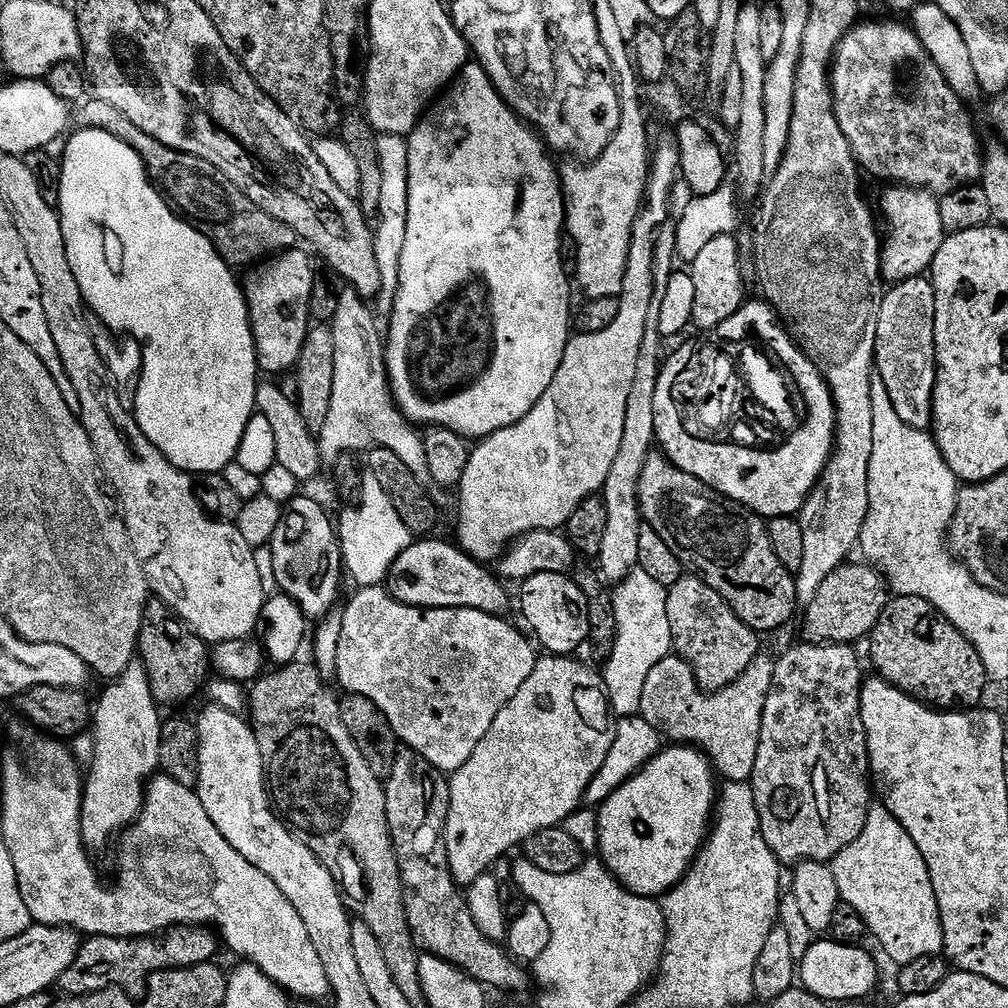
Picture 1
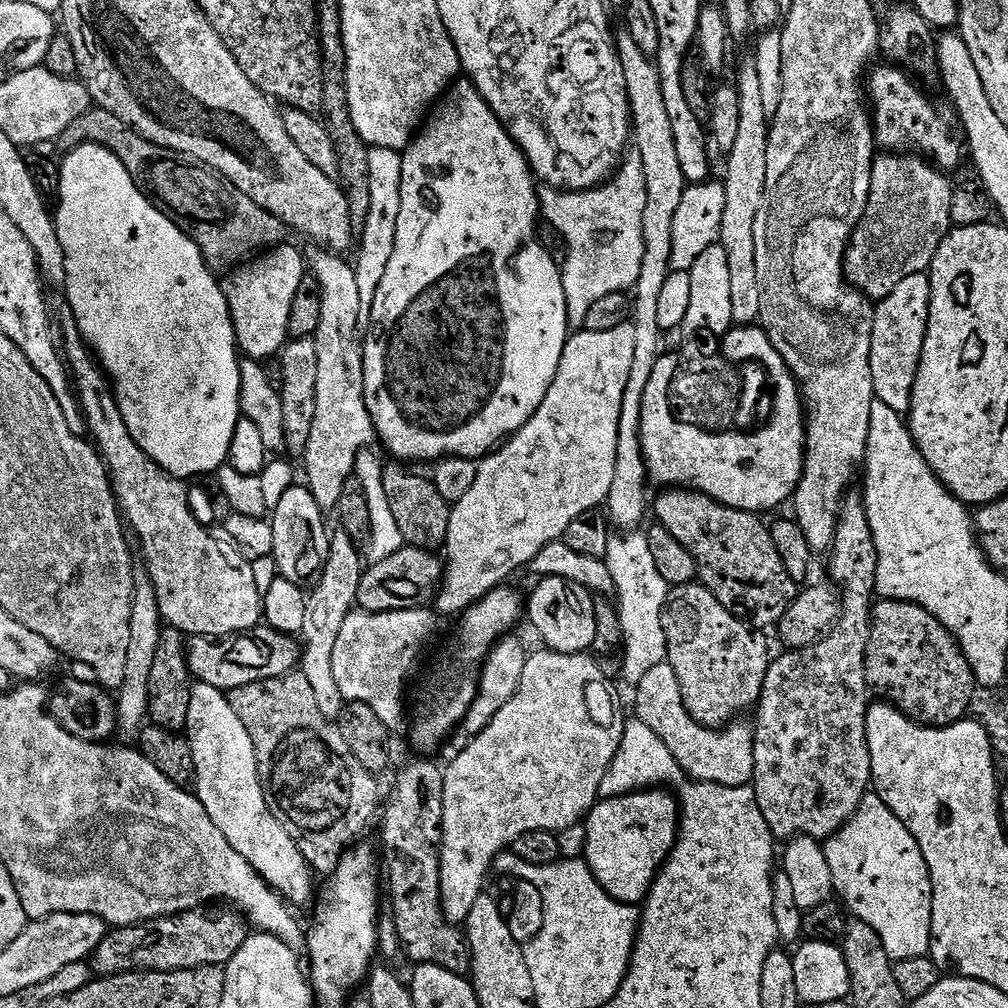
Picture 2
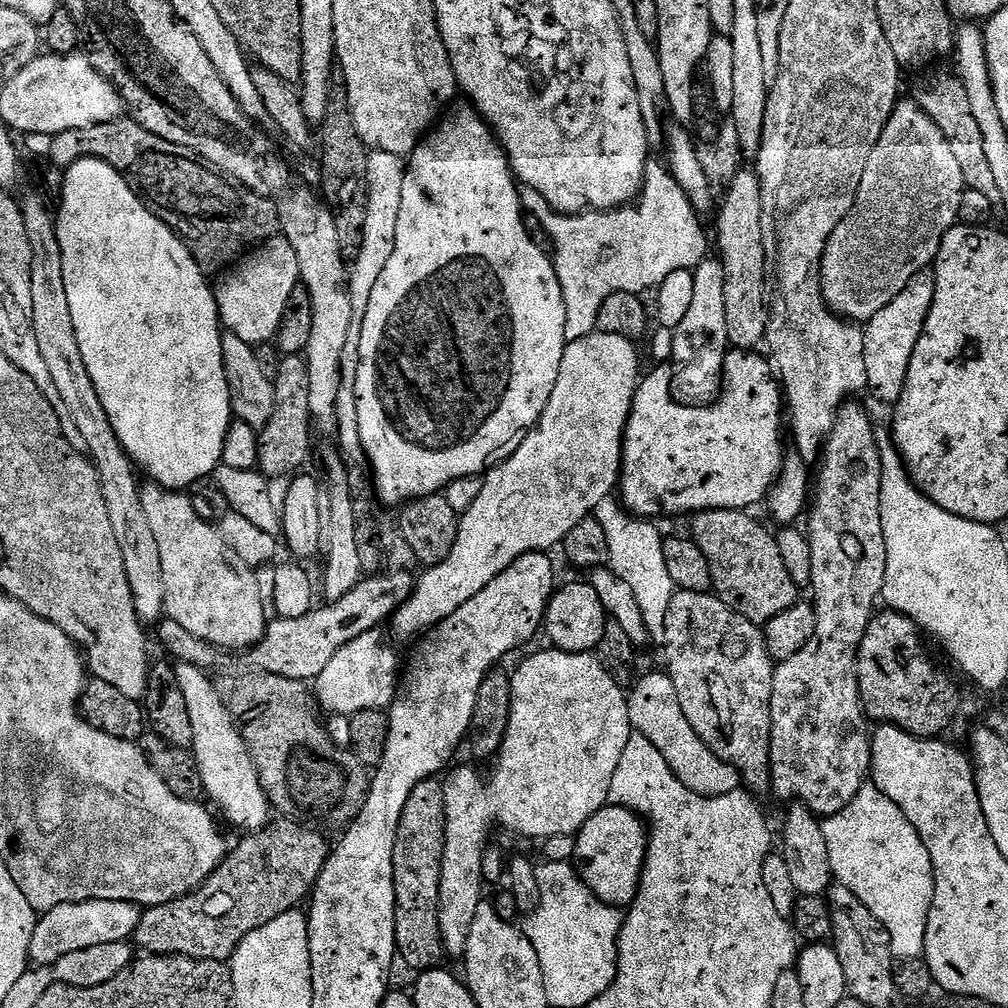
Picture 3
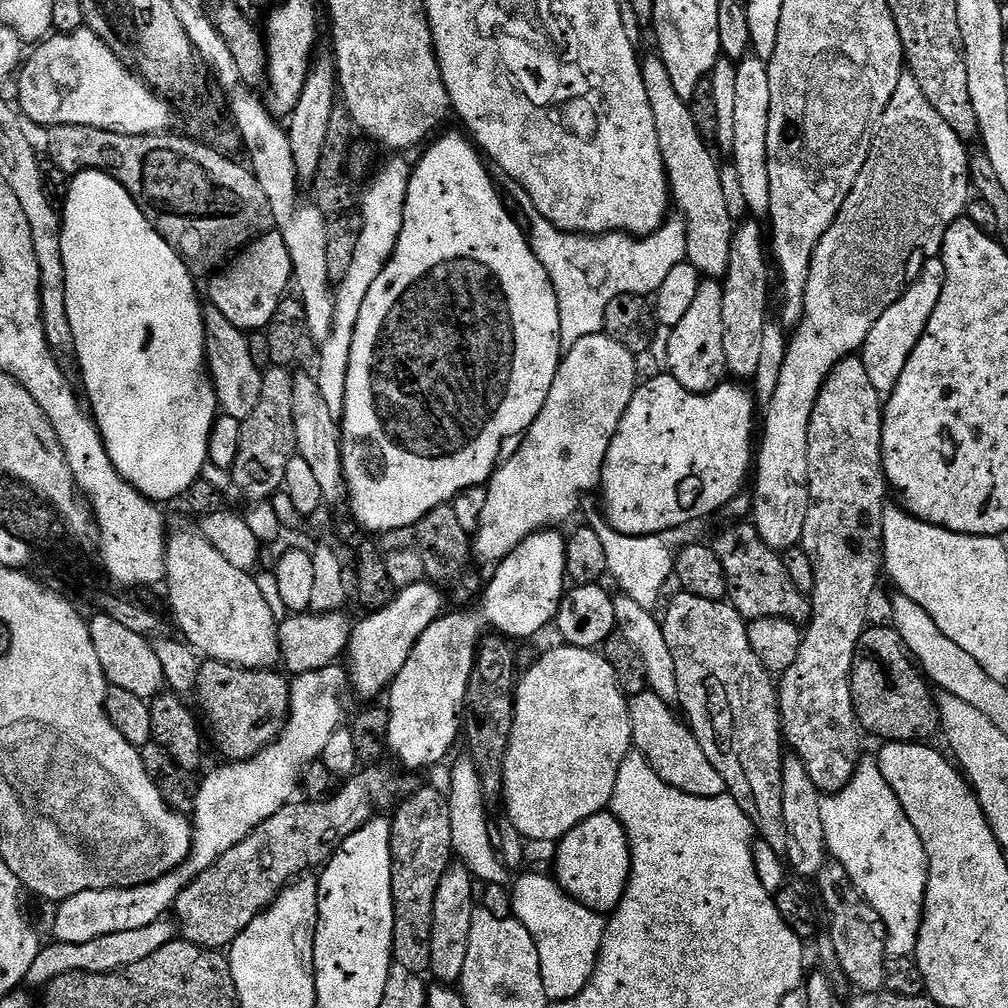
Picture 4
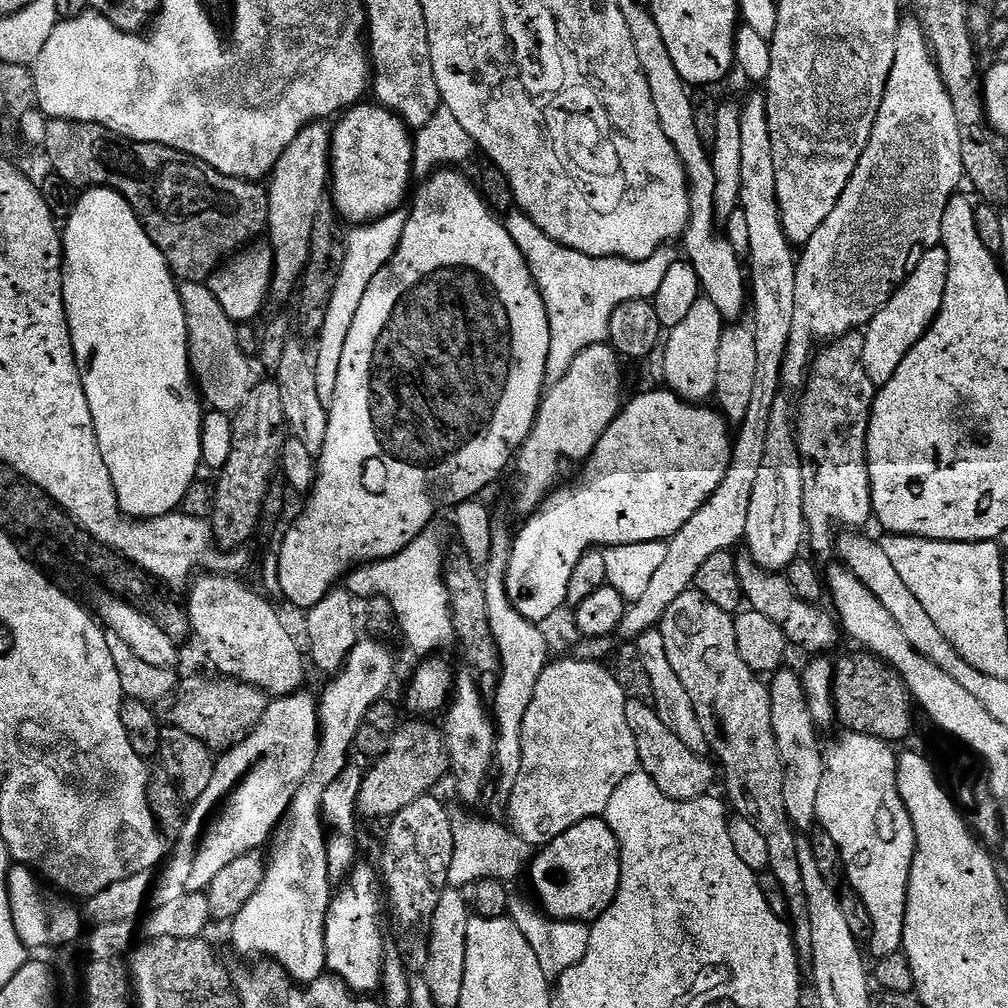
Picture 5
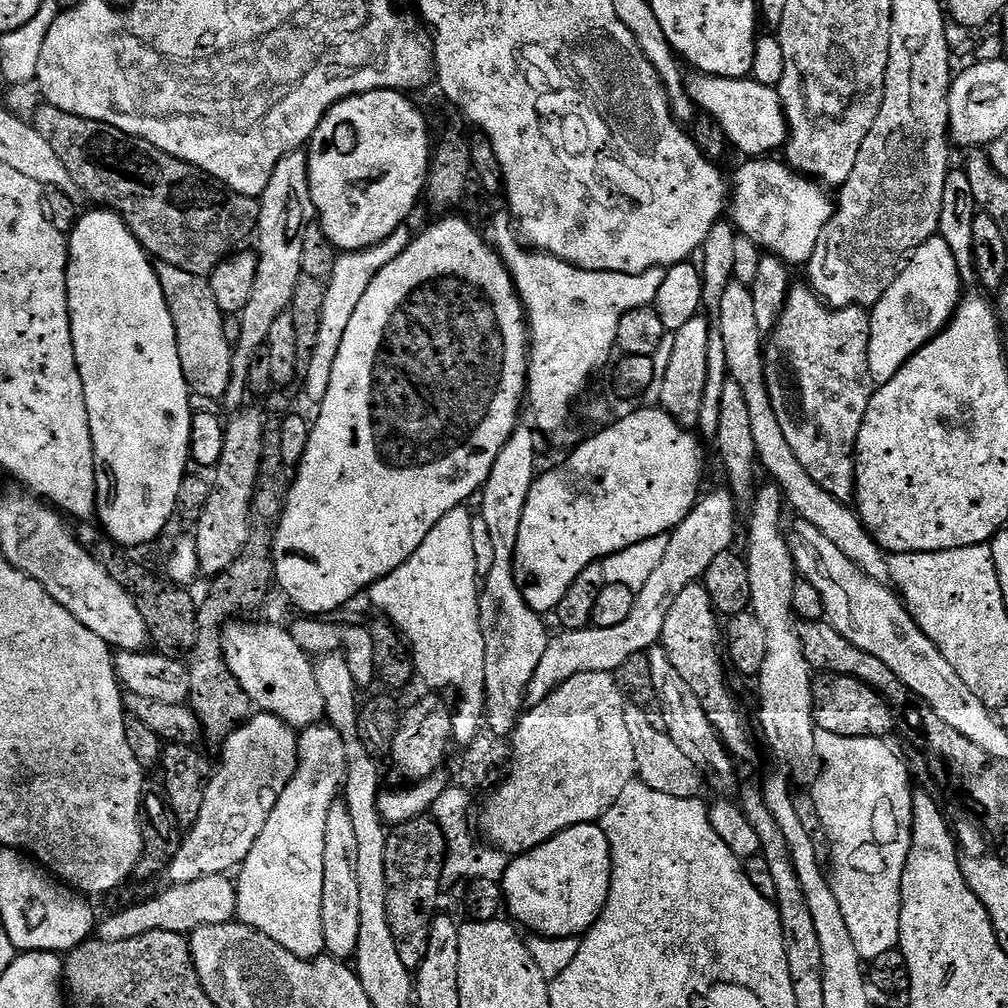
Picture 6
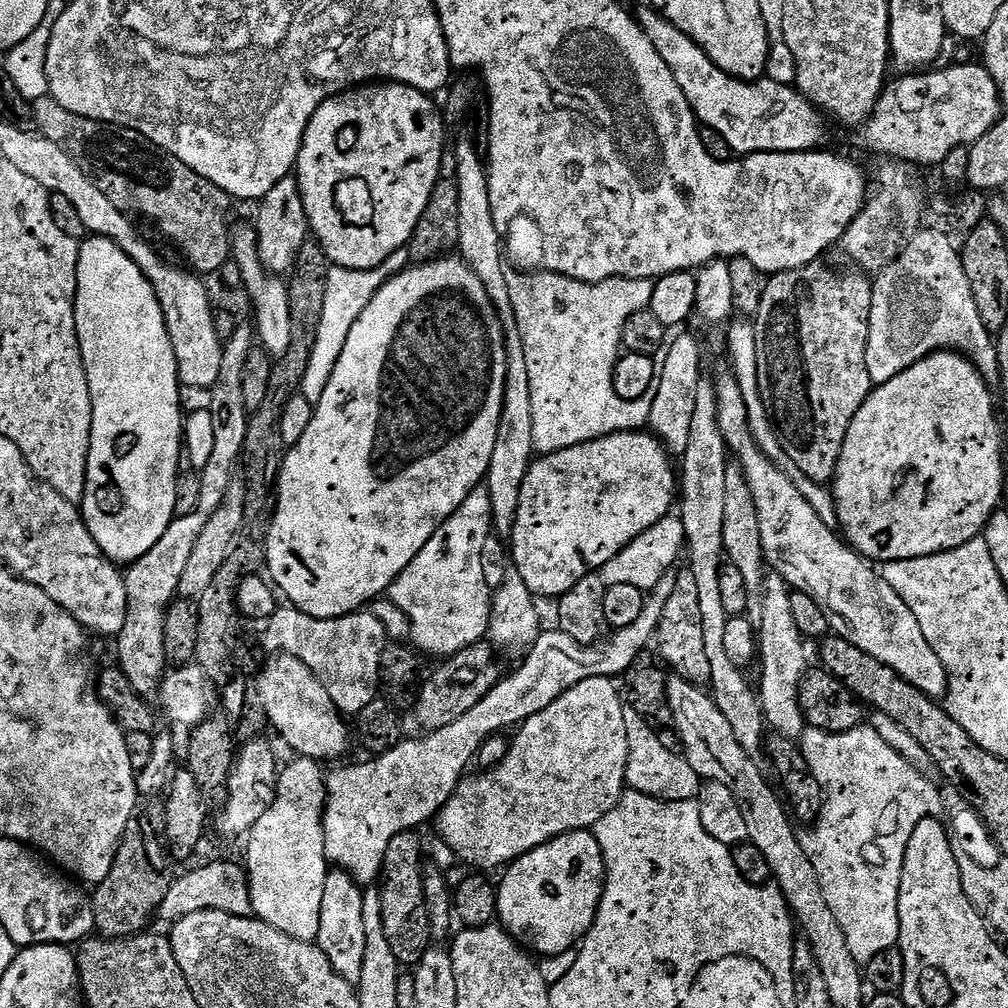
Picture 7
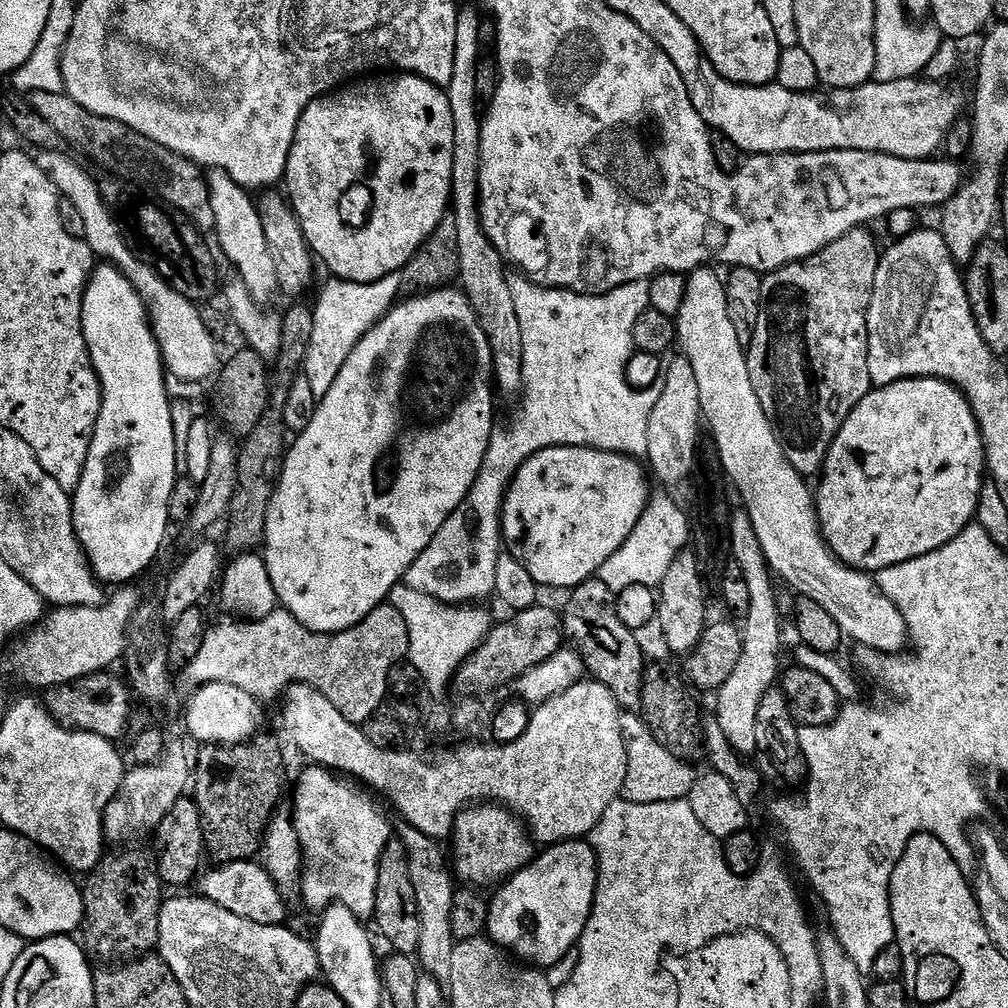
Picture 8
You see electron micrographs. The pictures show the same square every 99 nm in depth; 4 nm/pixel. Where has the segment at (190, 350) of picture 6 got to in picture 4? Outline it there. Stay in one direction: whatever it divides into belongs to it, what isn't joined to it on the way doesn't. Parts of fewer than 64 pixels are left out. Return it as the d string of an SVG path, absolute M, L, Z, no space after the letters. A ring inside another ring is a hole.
M208 306L204 308L204 337L206 346L204 354L208 366L208 375L216 391L216 403L219 411L230 418L240 421L250 418L262 394L262 378L264 372L256 365L252 357L252 348L248 345L249 337L222 310Z

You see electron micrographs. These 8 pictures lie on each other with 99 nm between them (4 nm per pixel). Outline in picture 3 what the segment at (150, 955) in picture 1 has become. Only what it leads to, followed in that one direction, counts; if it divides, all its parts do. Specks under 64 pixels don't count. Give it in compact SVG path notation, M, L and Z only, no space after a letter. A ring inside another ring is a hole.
M287 818L269 823L267 828L259 832L245 835L244 841L236 849L225 855L224 861L206 878L200 888L190 894L178 898L175 902L166 902L147 909L141 915L134 944L141 953L154 956L185 956L195 960L231 961L237 946L244 941L244 936L262 926L266 922L274 922L282 914L299 909L300 903L307 901L316 885L316 879L328 861L330 844L319 836L317 829Z

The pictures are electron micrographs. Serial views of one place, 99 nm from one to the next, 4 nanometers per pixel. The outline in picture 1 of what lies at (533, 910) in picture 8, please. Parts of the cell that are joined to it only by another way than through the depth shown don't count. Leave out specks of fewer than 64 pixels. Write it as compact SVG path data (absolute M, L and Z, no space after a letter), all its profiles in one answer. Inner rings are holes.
M668 746L602 801L598 856L623 888L660 898L688 873L714 820L715 779L712 764L699 748Z

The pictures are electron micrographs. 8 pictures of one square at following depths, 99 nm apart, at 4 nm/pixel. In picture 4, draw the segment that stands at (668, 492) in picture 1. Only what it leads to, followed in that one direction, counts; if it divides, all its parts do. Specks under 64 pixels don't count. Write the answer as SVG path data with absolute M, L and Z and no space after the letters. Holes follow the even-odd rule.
M732 522L728 529L714 541L718 562L726 570L728 583L727 599L738 610L745 621L758 618L786 618L801 626L812 618L812 602L805 593L794 586L781 553L775 552L760 540L756 525L751 522Z

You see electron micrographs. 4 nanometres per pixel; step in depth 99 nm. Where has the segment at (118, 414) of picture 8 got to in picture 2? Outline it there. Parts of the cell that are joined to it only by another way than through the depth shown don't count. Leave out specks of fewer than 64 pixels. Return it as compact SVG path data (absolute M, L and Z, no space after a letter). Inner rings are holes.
M83 144L67 153L60 164L60 209L55 209L54 219L58 242L62 242L62 254L66 266L66 278L63 291L68 291L67 307L76 315L76 325L89 348L92 349L101 368L104 369L116 404L120 408L122 418L138 446L162 470L166 470L177 480L191 481L191 476L204 476L207 472L215 473L223 467L228 459L230 442L234 438L234 430L242 419L240 414L240 362L242 353L236 342L234 322L230 318L230 306L224 297L224 289L217 273L208 267L199 246L187 236L181 228L166 214L159 212L151 200L141 192L130 178L126 166L113 152L97 144Z

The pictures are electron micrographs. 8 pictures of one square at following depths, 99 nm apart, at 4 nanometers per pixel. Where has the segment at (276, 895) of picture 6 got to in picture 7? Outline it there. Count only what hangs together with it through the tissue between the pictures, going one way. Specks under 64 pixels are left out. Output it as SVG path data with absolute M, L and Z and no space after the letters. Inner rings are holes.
M305 756L292 758L285 768L283 765L278 772L276 797L246 837L246 871L255 919L266 921L274 926L274 930L282 930L282 934L290 934L290 938L309 942L315 941L318 934L322 918L322 886L326 886L330 871L324 841L324 803L328 800L328 781L325 769L320 768L323 768L321 761Z

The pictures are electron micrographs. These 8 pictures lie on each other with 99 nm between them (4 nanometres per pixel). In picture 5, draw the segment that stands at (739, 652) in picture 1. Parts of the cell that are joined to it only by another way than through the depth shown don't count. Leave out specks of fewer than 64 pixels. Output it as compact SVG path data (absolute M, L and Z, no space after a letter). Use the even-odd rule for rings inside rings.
M689 590L674 598L660 619L658 630L666 642L670 666L674 666L674 674L678 674L682 686L686 686L686 694L690 694L690 702L694 702L711 755L718 764L720 759L722 780L728 783L726 800L731 811L733 808L737 817L750 822L767 843L767 871L778 878L782 894L786 896L796 954L801 961L811 961L812 931L806 886L802 886L802 865L798 862L798 833L786 814L784 767L774 738L769 685L742 662L738 638L734 638L733 613L718 610L714 602L698 591Z

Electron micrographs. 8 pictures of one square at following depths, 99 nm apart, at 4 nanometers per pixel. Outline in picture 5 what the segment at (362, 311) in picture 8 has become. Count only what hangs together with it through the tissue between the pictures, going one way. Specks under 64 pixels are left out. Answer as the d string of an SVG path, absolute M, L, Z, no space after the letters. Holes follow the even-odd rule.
M401 206L395 208L393 212L387 212L384 216L379 216L376 220L369 220L367 224L353 227L346 236L346 258L340 267L338 274L338 286L334 286L334 298L330 298L330 310L326 310L326 322L322 326L316 352L314 348L314 363L316 365L316 377L318 378L318 395L322 397L325 406L331 406L334 402L334 390L338 390L338 366L342 366L342 349L346 346L346 337L350 334L350 326L354 326L354 314L358 314L358 306L362 306L362 297L366 295L366 290L370 290L370 282L390 263L392 256L398 250L402 242L402 234L406 230L409 209Z

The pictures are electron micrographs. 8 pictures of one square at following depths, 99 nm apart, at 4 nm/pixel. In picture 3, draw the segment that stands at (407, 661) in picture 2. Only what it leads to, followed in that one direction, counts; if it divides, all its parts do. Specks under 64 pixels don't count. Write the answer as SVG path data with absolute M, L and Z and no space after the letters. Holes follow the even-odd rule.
M380 630L367 632L354 638L352 642L346 642L346 646L342 646L342 650L338 650L334 658L330 658L326 670L316 676L314 700L321 709L325 708L325 713L352 716L355 712L371 708L391 708L392 699L396 696L402 660L396 657L396 652L390 645L384 644L382 633Z

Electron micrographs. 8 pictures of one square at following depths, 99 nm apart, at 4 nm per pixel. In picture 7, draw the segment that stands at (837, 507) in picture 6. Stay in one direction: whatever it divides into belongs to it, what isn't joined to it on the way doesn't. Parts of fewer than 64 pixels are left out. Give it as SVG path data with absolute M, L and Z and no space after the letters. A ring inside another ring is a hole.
M736 318L727 325L726 331L728 331L728 360L732 363L730 372L731 375L736 377L738 390L742 390L742 399L746 401L748 425L754 434L754 440L758 442L762 454L766 454L766 458L770 458L777 464L792 479L794 486L798 486L802 498L806 498L806 502L810 502L810 506L817 511L818 518L822 518L822 522L826 522L826 526L839 529L840 519L836 513L836 499L832 496L831 491L825 485L806 478L806 474L802 474L802 470L798 470L798 466L794 466L794 458L790 458L790 454L786 454L786 450L780 441L780 433L776 431L776 426L772 423L772 415L768 413L768 407L760 393L758 338L756 337L755 323L748 318Z

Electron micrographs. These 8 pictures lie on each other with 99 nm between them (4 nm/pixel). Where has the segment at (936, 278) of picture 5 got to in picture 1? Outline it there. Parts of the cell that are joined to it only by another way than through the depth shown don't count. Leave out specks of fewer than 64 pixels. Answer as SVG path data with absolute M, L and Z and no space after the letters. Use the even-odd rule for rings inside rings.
M915 276L900 284L893 284L884 293L882 310L878 310L878 334L876 335L875 375L890 390L890 402L898 410L898 418L906 426L925 430L932 426L932 395L936 385L936 343L934 342L934 318L936 317L936 295L931 279Z

